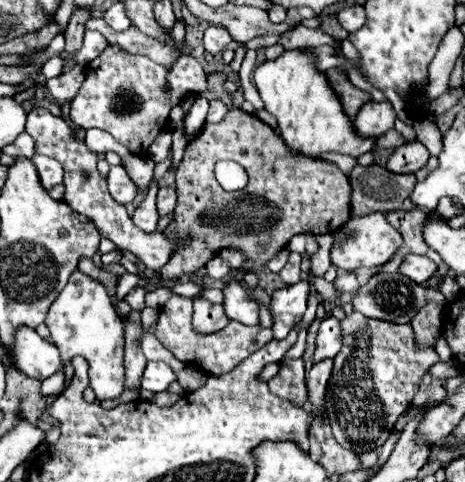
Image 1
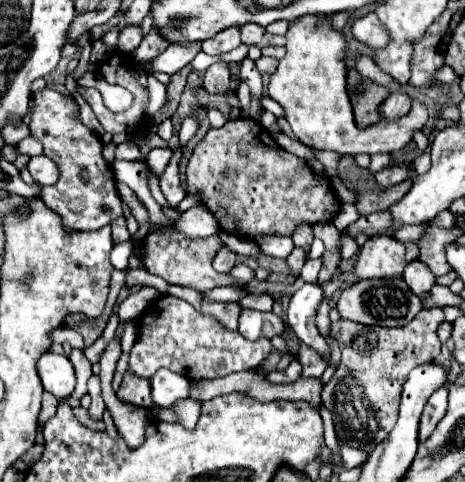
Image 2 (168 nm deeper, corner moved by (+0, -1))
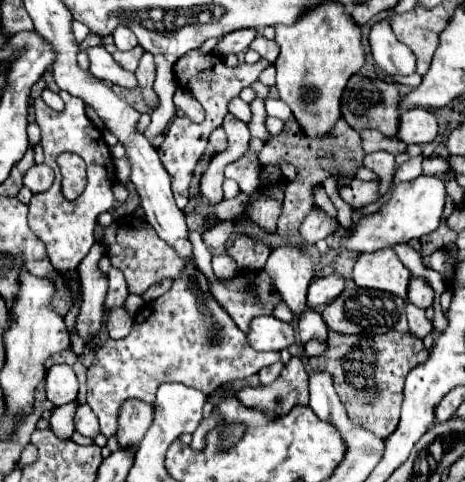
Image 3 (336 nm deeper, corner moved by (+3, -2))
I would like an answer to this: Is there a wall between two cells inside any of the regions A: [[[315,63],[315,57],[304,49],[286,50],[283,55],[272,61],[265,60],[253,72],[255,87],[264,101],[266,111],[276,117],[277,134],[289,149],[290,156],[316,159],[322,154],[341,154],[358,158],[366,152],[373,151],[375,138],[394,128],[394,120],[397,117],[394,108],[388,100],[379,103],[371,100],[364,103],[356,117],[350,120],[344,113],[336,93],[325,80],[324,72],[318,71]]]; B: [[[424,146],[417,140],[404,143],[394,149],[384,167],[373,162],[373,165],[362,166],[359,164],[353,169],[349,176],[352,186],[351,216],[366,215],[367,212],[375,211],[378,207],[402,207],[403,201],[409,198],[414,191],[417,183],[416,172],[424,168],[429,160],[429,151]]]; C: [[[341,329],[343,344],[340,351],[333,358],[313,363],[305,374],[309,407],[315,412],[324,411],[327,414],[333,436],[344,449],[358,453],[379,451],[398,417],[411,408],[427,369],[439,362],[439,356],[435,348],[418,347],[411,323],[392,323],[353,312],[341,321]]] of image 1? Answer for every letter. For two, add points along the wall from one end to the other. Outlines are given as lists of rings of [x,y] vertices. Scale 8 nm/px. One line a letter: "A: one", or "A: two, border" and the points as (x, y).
A: two, border (351, 120), (351, 125), (359, 134), (363, 137), (374, 138)
B: two, border (385, 166), (393, 172), (414, 174)
C: two, border (333, 358), (332, 368), (324, 392), (322, 405), (324, 410)

